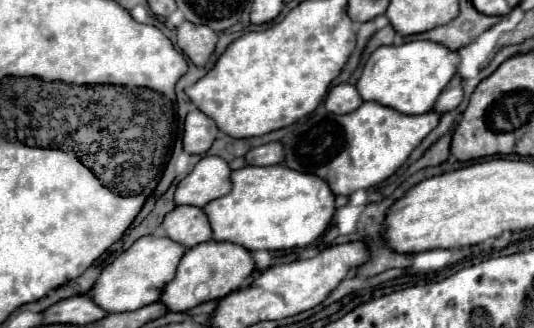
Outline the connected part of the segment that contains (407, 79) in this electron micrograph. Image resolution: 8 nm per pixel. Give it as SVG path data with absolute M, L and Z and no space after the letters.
M413 40L401 46L381 46L369 56L355 86L363 102L377 102L407 116L425 114L433 108L441 90L455 76L457 62L457 52L429 40Z

